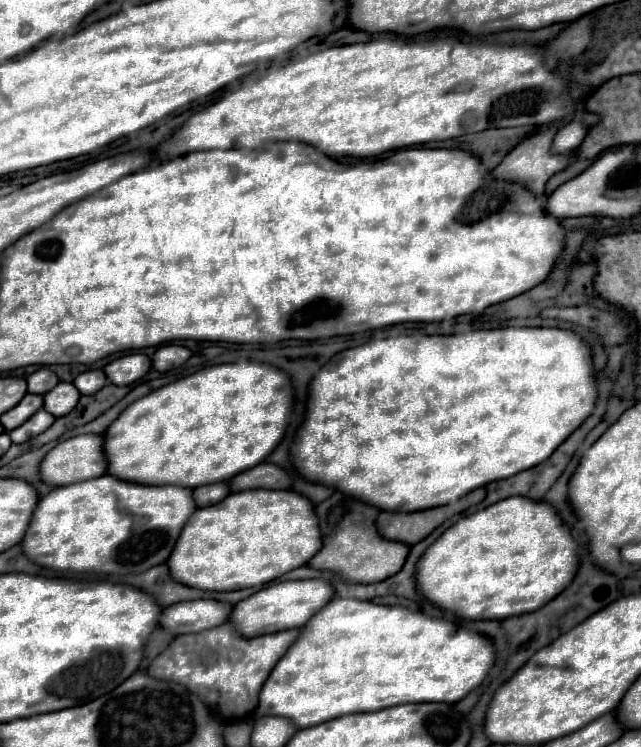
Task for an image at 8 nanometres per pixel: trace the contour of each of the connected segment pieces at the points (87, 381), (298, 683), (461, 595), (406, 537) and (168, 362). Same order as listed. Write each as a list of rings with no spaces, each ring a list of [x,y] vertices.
[[[85,371],[77,375],[77,379],[73,381],[73,385],[79,389],[81,395],[93,395],[99,389],[103,389],[105,383],[107,383],[107,377],[103,371]]]
[[[331,599],[301,627],[297,645],[269,673],[259,693],[255,717],[283,717],[297,729],[305,729],[349,713],[381,711],[401,703],[457,703],[487,677],[493,661],[495,649],[487,637],[459,629],[449,621],[429,619],[417,611],[383,607],[371,601]]]
[[[509,497],[495,505],[459,519],[451,525],[417,561],[415,587],[433,605],[453,611],[467,621],[503,621],[541,609],[557,597],[575,577],[577,547],[571,531],[565,527],[555,509],[545,501],[527,497]]]
[[[455,505],[435,507],[429,511],[417,513],[385,513],[381,511],[377,517],[377,531],[383,539],[393,539],[405,545],[415,545],[425,539],[433,529],[437,529],[447,515],[455,513]]]
[[[163,345],[153,355],[153,367],[157,371],[169,371],[181,367],[191,357],[191,351],[183,345]]]

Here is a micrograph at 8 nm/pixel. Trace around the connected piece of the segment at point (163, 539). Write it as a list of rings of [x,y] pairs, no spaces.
[[[103,475],[55,487],[39,499],[19,545],[31,563],[51,571],[103,575],[143,573],[167,561],[195,509],[191,489],[175,485],[147,487]]]

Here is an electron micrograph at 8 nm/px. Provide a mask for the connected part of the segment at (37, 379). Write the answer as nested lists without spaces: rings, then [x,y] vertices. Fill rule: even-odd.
[[[39,369],[35,373],[31,373],[27,377],[27,393],[37,393],[37,395],[45,395],[49,393],[49,389],[53,389],[59,383],[57,375],[49,369]]]

